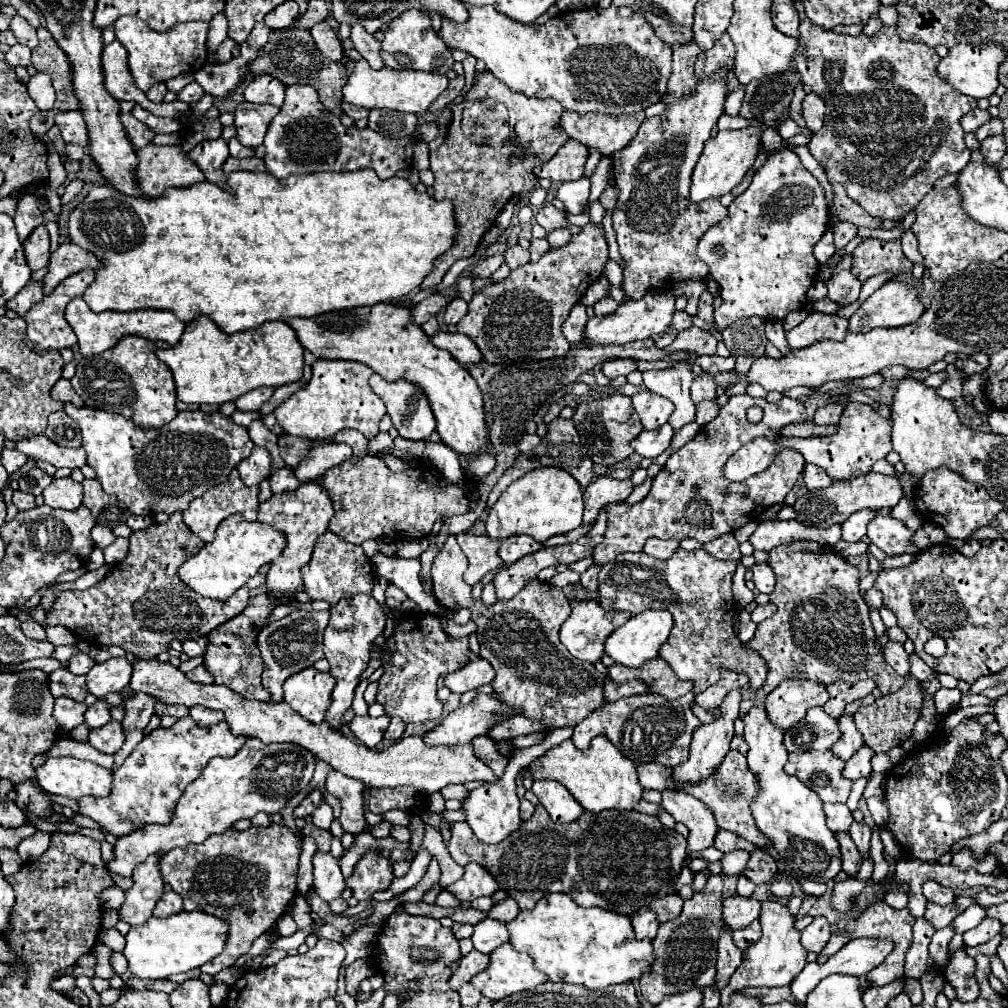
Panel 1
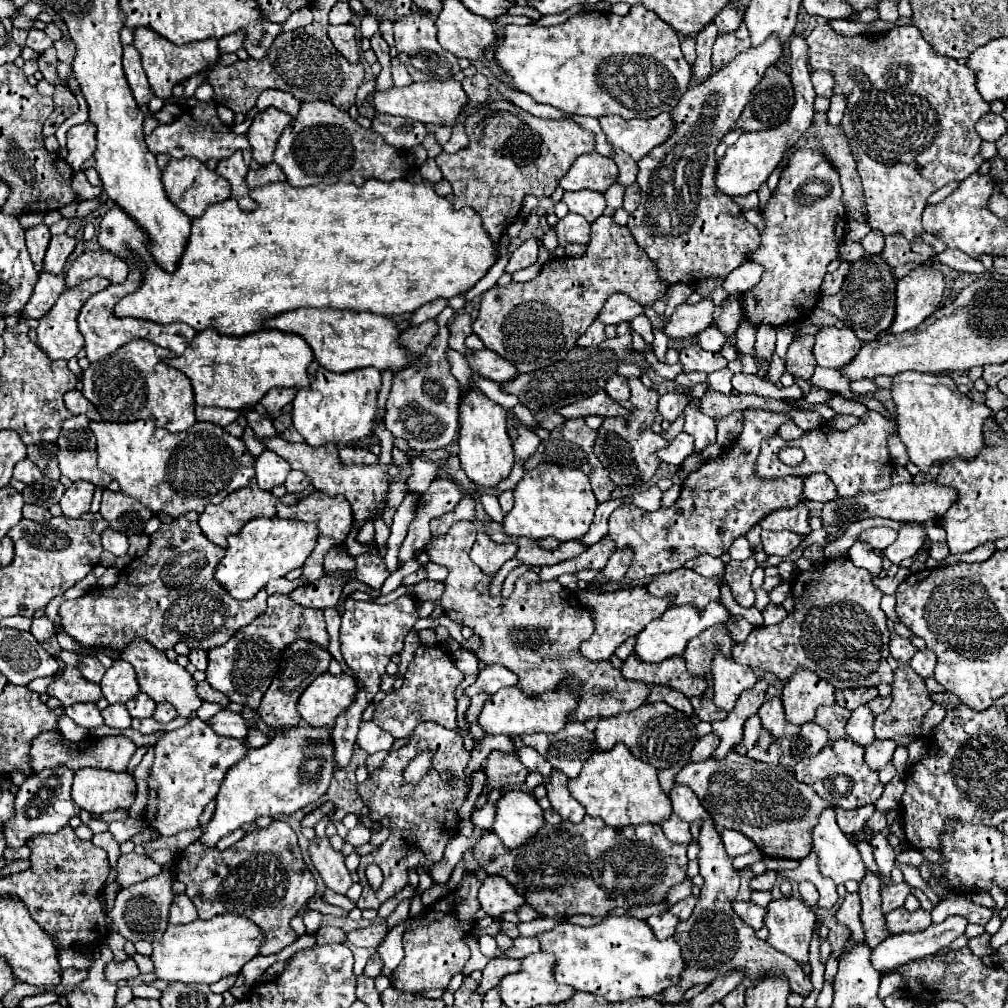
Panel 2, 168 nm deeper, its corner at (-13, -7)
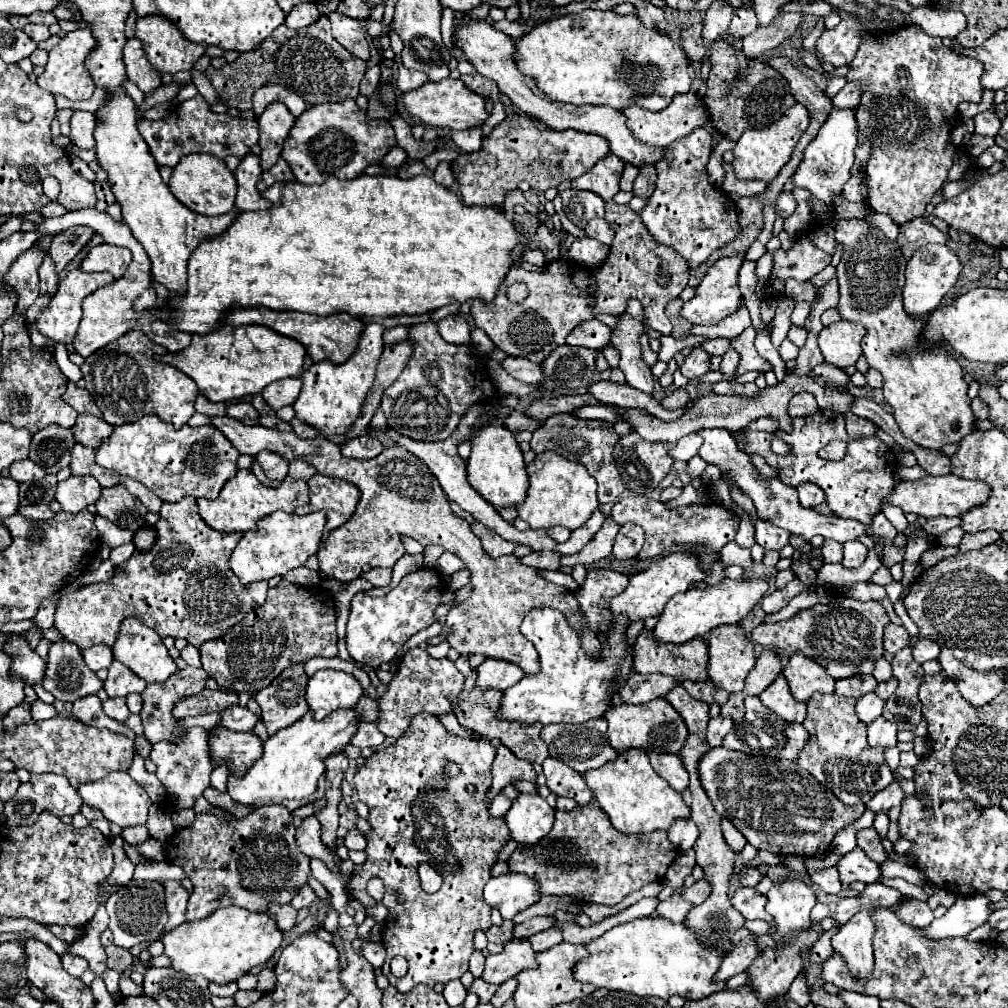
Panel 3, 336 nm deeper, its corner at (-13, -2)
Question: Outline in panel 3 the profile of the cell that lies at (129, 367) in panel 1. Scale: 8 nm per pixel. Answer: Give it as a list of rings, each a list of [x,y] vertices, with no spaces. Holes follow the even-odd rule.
[[[130,330],[116,342],[110,342],[88,356],[80,366],[86,380],[86,390],[94,396],[102,418],[108,424],[120,426],[134,422],[144,414],[156,414],[166,422],[172,422],[174,428],[182,428],[196,412],[194,402],[198,396],[198,386],[184,372],[178,372],[178,368],[154,360],[156,352],[168,350],[154,344],[144,332]]]

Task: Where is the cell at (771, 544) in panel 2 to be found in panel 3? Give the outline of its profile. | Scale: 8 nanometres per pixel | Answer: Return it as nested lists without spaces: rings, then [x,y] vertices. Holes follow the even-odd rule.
[[[764,520],[756,522],[756,542],[766,550],[780,550],[788,544],[790,532],[782,528],[774,528],[774,524],[766,524]]]

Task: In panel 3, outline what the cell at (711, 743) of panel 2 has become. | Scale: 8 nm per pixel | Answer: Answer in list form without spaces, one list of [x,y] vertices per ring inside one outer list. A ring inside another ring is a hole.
[[[710,718],[710,722],[708,722],[708,732],[706,732],[706,736],[708,736],[708,746],[710,748],[714,748],[714,746],[720,746],[722,744],[722,740],[724,740],[724,736],[728,734],[732,730],[732,720],[726,720],[726,718]]]

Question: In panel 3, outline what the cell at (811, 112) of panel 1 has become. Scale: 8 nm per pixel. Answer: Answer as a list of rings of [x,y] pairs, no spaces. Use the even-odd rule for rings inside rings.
[[[848,82],[834,98],[832,104],[836,108],[856,108],[860,100],[860,86],[856,82]]]

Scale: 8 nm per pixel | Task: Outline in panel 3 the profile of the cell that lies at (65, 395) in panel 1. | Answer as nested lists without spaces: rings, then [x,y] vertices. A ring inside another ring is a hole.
[[[72,382],[68,384],[68,388],[64,392],[64,400],[70,402],[78,412],[88,412],[88,414],[100,416],[100,410],[98,410],[94,398],[84,388],[80,388],[80,386],[72,384]]]

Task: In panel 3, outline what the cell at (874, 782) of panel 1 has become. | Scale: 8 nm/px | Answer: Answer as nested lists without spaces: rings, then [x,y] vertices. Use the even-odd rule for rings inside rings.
[[[718,746],[700,758],[698,776],[706,796],[722,818],[728,818],[754,848],[780,856],[792,854],[804,858],[824,854],[834,834],[866,810],[862,802],[854,806],[842,804],[810,772],[798,770],[796,762],[764,754],[744,754]],[[808,818],[814,818],[818,826],[812,820],[808,824]]]

